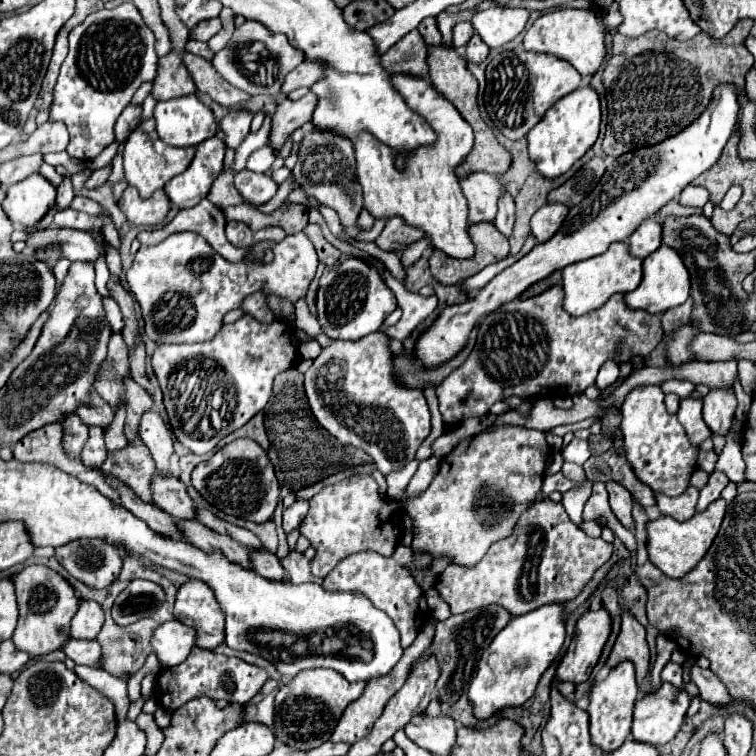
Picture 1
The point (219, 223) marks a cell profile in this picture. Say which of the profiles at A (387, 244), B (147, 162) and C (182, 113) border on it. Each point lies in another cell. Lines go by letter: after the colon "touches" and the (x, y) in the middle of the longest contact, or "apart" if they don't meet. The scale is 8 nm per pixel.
A: apart
B: apart
C: apart

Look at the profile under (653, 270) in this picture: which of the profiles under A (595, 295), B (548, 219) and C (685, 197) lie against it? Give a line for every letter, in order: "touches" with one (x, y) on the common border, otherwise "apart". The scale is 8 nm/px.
A: touches (640, 280)
B: apart
C: apart

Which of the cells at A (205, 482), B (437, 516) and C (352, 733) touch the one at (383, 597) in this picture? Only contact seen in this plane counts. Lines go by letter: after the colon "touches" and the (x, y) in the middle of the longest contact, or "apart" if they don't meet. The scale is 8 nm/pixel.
A: apart
B: touches (420, 554)
C: touches (417, 634)

